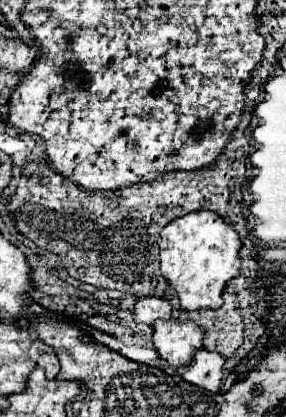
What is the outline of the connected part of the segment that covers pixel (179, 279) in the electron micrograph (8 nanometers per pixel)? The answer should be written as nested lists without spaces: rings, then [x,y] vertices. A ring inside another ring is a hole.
[[[193,210],[171,220],[161,230],[161,272],[179,294],[183,310],[219,308],[223,304],[223,288],[241,268],[241,246],[243,242],[235,228],[219,214],[207,210]]]

